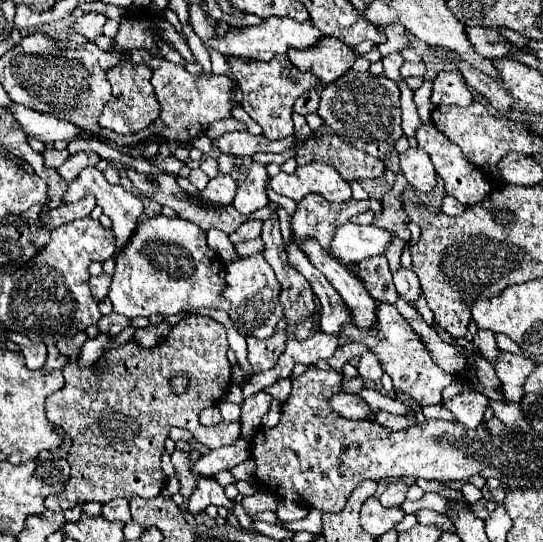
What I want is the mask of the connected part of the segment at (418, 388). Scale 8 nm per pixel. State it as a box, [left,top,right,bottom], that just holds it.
[342,303,456,405]

